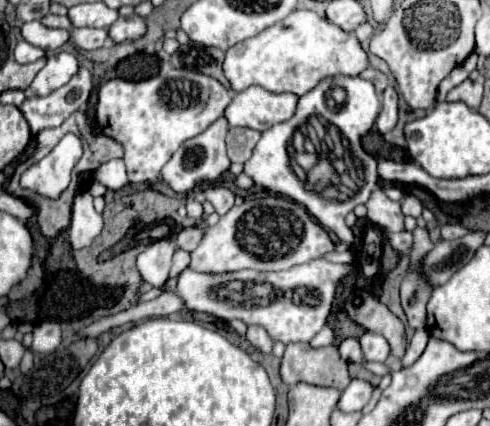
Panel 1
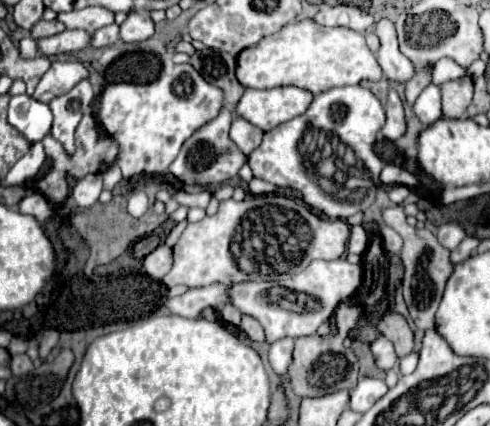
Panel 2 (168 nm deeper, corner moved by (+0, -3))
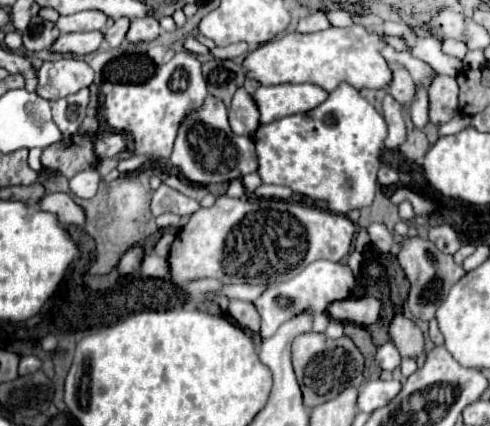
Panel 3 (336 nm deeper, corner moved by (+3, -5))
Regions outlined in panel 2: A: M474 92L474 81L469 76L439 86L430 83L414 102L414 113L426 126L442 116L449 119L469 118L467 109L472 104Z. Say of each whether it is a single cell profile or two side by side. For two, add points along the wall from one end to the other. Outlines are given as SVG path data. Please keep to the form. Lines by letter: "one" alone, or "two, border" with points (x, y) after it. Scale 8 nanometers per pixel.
A: two, border (439, 85), (441, 112), (443, 115)

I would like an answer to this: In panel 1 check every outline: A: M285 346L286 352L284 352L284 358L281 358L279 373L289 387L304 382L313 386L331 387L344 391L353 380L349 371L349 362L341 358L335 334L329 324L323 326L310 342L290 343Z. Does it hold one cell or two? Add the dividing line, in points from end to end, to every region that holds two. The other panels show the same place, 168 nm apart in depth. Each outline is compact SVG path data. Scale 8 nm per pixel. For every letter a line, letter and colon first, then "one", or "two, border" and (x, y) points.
A: two, border (308, 343), (313, 347), (335, 343)

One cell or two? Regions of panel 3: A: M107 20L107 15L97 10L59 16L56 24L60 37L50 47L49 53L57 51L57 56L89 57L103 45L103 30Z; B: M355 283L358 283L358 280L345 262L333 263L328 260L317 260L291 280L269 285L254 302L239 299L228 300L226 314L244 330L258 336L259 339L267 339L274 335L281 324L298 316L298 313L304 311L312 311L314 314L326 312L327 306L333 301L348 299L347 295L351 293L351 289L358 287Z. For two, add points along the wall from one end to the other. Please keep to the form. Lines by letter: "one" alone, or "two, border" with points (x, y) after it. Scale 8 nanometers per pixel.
A: two, border (102, 31), (73, 31), (60, 34)
B: two, border (254, 302), (254, 307), (259, 316), (258, 336)

